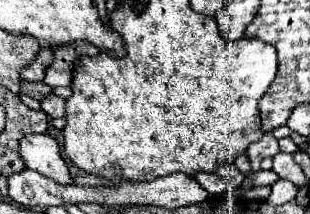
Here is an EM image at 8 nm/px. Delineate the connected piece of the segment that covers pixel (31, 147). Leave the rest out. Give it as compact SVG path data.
M28 134L20 142L20 154L26 162L26 168L40 172L46 178L66 186L72 184L68 166L60 156L60 148L50 134Z

